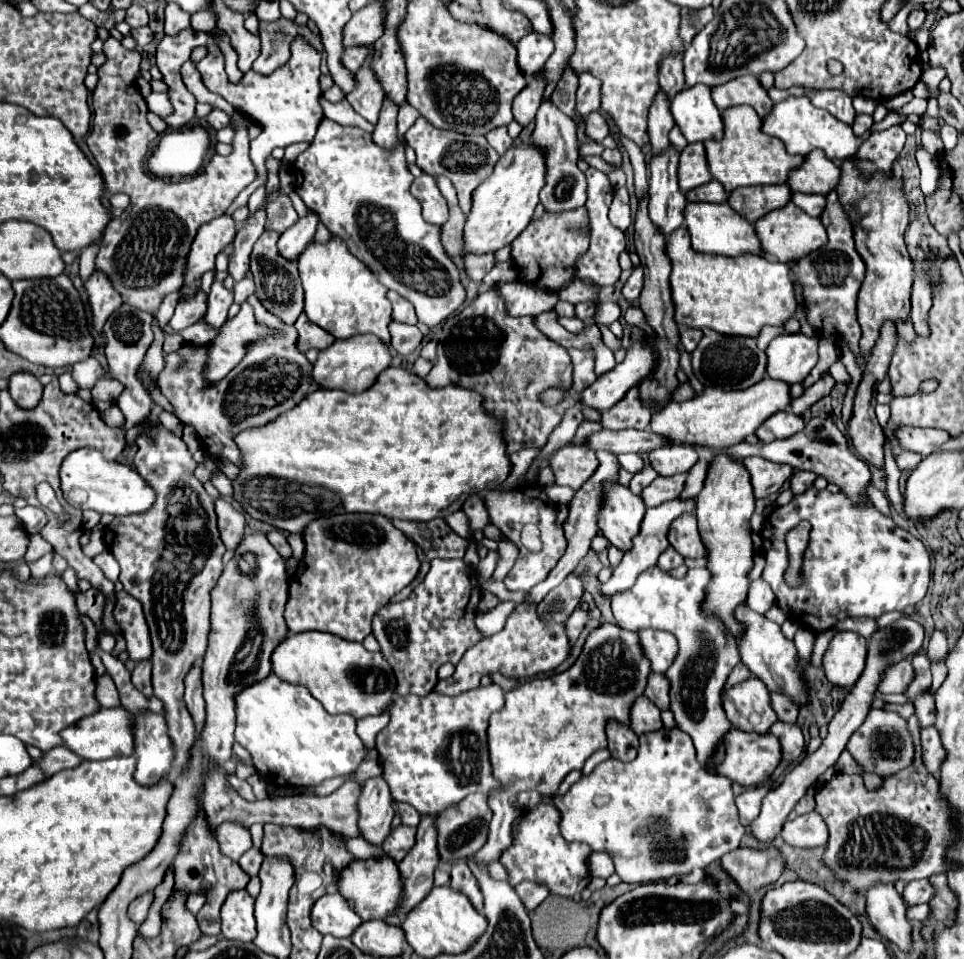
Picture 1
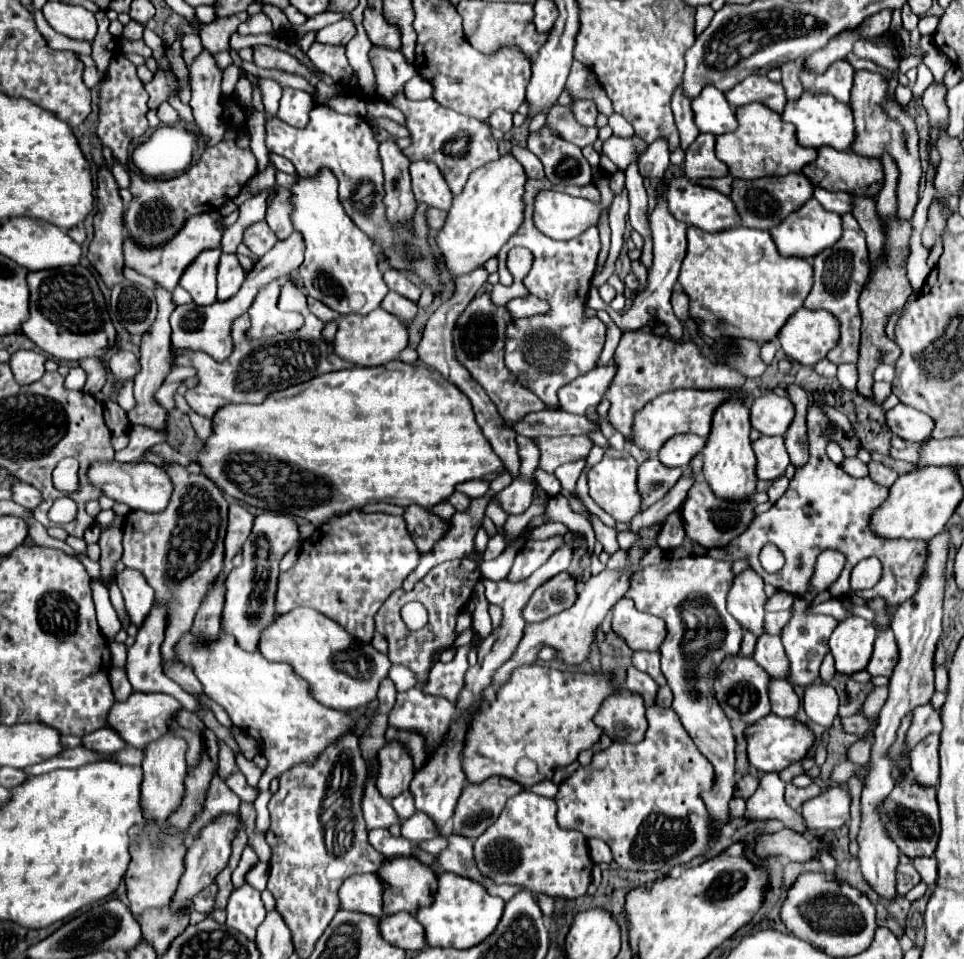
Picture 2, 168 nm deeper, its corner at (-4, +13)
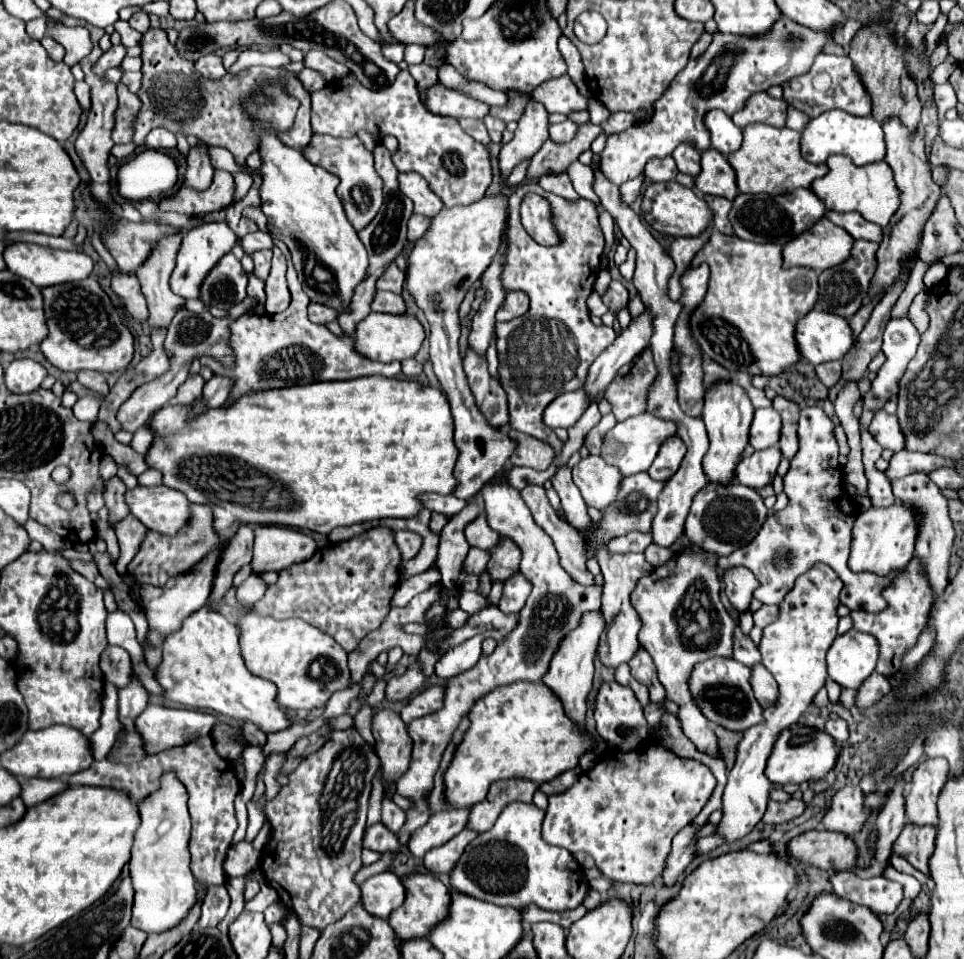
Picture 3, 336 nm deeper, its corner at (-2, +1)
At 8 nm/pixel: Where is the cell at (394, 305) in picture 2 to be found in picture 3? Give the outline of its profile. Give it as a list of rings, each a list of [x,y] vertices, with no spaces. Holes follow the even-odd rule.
[[[376,292],[376,298],[372,302],[372,312],[382,312],[382,314],[406,314],[406,304],[400,294],[392,292]]]

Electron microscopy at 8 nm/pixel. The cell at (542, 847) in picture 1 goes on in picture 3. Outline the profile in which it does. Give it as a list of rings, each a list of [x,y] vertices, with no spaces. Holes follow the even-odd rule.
[[[512,802],[498,816],[492,830],[478,834],[464,850],[460,862],[450,874],[450,884],[474,898],[520,908],[520,904],[538,904],[544,910],[570,910],[578,908],[590,886],[584,870],[576,858],[558,846],[550,846],[542,840],[542,822],[546,812],[536,804]]]

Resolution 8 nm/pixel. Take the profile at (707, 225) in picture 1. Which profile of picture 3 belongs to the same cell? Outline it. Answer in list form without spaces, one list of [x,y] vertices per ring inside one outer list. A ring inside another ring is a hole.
[[[676,180],[650,184],[644,190],[642,214],[644,214],[644,220],[648,222],[650,228],[654,228],[660,234],[672,236],[672,238],[678,238],[678,236],[700,236],[712,224],[712,216],[714,216],[704,198],[696,196],[690,188],[678,184]]]

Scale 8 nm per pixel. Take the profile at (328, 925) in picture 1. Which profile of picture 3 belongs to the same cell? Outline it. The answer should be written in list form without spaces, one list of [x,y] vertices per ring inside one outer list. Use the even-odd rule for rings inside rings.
[[[382,872],[370,876],[366,882],[360,884],[362,890],[362,904],[368,914],[378,918],[388,918],[394,908],[404,902],[404,886],[400,878],[392,872]]]

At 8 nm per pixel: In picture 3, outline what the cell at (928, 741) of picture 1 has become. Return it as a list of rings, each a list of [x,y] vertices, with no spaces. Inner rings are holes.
[[[928,758],[912,774],[910,792],[906,794],[906,812],[908,820],[914,824],[938,824],[936,800],[938,794],[948,780],[948,760],[944,758]]]

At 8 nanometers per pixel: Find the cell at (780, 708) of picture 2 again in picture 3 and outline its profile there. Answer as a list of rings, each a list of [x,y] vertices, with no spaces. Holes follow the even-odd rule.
[[[764,666],[752,668],[752,688],[754,688],[756,700],[764,708],[776,704],[776,700],[778,700],[778,684]]]

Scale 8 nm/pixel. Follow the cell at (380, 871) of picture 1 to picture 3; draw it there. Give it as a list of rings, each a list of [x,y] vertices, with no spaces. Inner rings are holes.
[[[410,874],[410,876],[402,876],[402,882],[406,888],[406,900],[400,908],[396,908],[396,912],[390,914],[388,922],[400,940],[424,938],[428,934],[428,930],[436,922],[444,920],[444,916],[448,914],[450,890],[434,874]]]

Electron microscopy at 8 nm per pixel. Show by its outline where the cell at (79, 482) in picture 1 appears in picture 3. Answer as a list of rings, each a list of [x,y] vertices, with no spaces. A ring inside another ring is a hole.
[[[136,486],[126,490],[130,514],[146,528],[160,534],[176,534],[188,522],[188,498],[168,486]]]

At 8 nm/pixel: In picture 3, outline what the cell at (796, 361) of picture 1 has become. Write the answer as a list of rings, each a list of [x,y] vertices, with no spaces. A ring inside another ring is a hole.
[[[812,310],[796,324],[796,344],[802,360],[812,366],[840,360],[852,348],[848,320]]]

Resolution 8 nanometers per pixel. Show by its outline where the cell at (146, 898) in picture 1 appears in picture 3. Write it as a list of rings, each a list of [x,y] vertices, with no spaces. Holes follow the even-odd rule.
[[[166,772],[160,778],[160,788],[152,792],[138,804],[142,824],[134,834],[132,856],[128,862],[132,886],[134,886],[134,906],[132,906],[132,926],[148,934],[164,932],[176,926],[194,904],[196,880],[190,872],[190,814],[186,808],[188,792],[174,772]]]

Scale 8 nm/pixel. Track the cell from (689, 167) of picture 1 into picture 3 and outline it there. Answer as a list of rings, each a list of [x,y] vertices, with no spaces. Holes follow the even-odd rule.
[[[708,148],[700,156],[700,176],[694,178],[696,188],[702,194],[712,194],[712,196],[722,196],[728,200],[734,200],[738,194],[736,188],[736,178],[732,166],[726,162],[726,156],[716,152],[714,148]]]

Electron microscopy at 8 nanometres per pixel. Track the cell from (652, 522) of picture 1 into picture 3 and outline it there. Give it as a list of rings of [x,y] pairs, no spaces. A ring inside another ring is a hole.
[[[600,610],[584,612],[584,616],[580,618],[580,624],[560,640],[560,644],[552,656],[549,669],[542,679],[544,684],[552,688],[556,694],[560,694],[562,698],[568,696],[568,700],[562,700],[564,708],[566,708],[568,716],[582,726],[584,726],[584,714],[586,714],[586,696],[592,688],[596,648],[598,648],[598,640],[602,636],[602,632],[604,632],[602,612]]]

